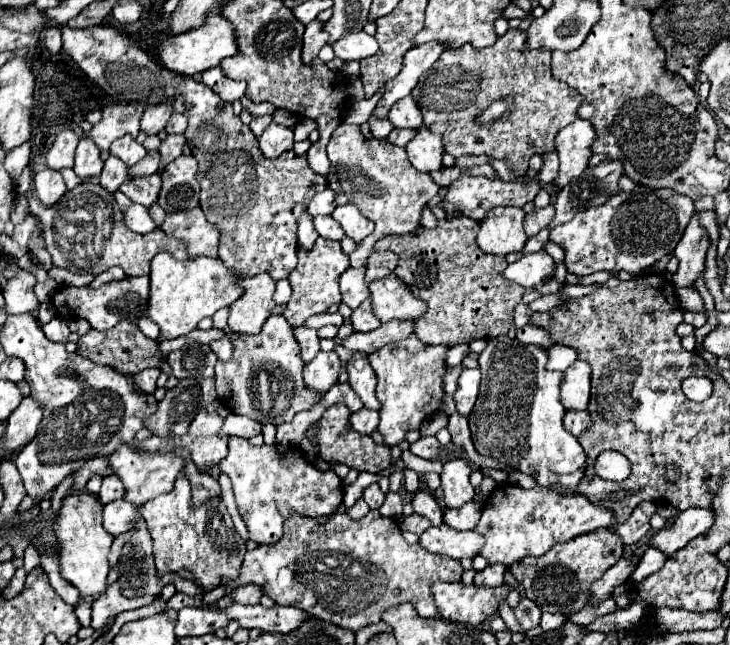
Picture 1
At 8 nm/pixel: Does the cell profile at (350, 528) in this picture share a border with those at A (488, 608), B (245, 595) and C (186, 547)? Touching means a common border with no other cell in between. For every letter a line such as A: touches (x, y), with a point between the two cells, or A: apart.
A: touches (433, 594)
B: touches (251, 583)
C: touches (238, 571)

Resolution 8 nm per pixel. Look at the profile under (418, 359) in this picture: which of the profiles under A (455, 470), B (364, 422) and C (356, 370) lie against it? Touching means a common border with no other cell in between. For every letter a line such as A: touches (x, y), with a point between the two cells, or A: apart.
A: apart
B: touches (379, 420)
C: touches (376, 382)

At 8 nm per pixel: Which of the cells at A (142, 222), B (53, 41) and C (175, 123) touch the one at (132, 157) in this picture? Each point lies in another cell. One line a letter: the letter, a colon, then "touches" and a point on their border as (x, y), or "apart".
A: apart
B: apart
C: apart

